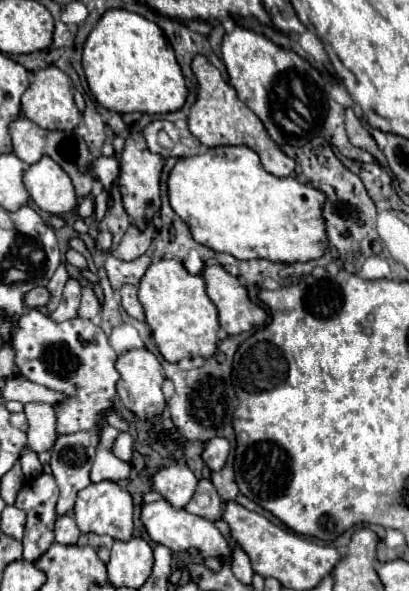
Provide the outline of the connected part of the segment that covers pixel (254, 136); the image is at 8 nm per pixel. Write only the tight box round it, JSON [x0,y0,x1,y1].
[188,55,294,177]

